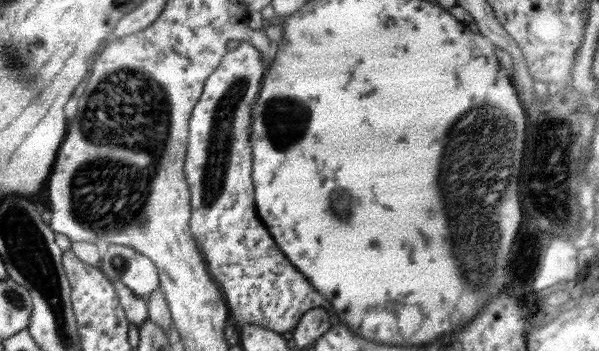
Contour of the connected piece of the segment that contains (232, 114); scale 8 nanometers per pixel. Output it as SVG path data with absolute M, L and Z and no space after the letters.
M248 44L239 46L222 57L216 70L206 79L203 93L195 104L189 120L188 149L184 175L191 192L189 227L209 268L209 274L219 286L230 313L238 326L258 325L281 335L293 330L300 317L312 308L325 308L332 320L338 323L333 308L310 286L310 282L288 262L278 250L276 242L260 222L254 208L254 184L252 182L252 148L250 148L251 110L266 70L261 52L246 52Z

